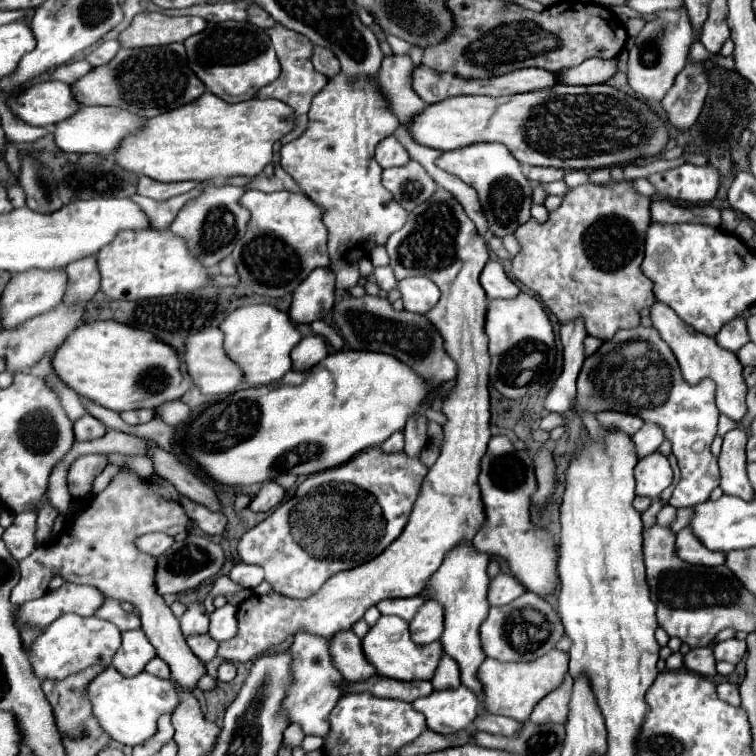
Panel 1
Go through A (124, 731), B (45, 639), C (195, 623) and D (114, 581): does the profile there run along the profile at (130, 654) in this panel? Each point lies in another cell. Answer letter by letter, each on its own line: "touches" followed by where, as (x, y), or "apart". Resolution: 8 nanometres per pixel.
A: touches (123, 674)
B: touches (118, 648)
C: apart
D: touches (149, 641)

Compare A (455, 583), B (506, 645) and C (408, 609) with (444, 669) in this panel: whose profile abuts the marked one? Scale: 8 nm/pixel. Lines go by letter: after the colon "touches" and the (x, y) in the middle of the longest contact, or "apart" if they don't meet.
A: touches (457, 665)
B: apart
C: apart

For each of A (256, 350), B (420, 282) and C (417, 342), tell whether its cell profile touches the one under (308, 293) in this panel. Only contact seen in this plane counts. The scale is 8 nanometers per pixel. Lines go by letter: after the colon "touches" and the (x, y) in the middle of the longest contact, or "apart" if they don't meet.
A: touches (291, 318)
B: apart
C: touches (332, 305)

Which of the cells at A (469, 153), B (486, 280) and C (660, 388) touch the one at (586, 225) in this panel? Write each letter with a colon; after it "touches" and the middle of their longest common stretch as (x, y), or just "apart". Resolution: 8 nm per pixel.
A: touches (521, 224)
B: touches (515, 280)
C: touches (620, 329)

